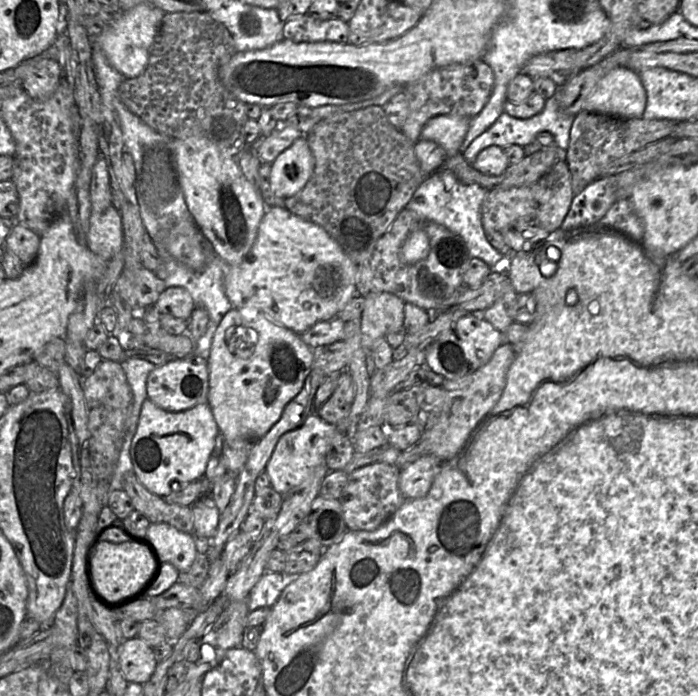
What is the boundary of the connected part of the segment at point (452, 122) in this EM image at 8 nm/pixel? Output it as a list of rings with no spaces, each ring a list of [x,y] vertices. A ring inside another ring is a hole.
[[[434,116],[423,126],[421,139],[437,143],[445,150],[446,156],[460,153],[459,149],[467,134],[470,120],[461,116]]]

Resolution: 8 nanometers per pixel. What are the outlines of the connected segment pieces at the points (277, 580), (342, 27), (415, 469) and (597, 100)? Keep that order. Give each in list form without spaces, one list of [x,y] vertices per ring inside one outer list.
[[[265,572],[251,590],[247,598],[250,612],[267,607],[271,608],[287,585],[287,578],[282,573]]]
[[[308,14],[287,20],[283,27],[284,38],[293,42],[347,43],[348,22],[341,18],[317,19]]]
[[[424,455],[420,457],[418,460],[416,460],[415,462],[402,468],[400,470],[400,476],[399,476],[398,483],[399,483],[399,489],[401,493],[403,494],[403,496],[405,497],[405,499],[423,498],[428,493],[435,476],[438,474],[438,472],[440,471],[442,467],[443,462],[446,462],[446,461],[441,461],[440,459],[438,459],[437,457],[433,455]]]
[[[617,67],[606,74],[585,100],[582,111],[620,118],[642,118],[647,94],[639,73]]]

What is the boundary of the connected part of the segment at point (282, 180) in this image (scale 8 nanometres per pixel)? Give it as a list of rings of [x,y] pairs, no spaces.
[[[305,136],[271,163],[270,185],[276,196],[288,198],[303,189],[314,171],[314,157]]]

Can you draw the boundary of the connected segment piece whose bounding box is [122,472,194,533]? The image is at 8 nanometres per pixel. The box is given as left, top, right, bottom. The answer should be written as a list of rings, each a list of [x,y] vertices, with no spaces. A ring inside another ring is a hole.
[[[134,472],[125,474],[122,490],[130,497],[134,510],[144,514],[151,523],[167,523],[182,532],[194,532],[192,508],[169,503],[151,493],[138,481]]]

